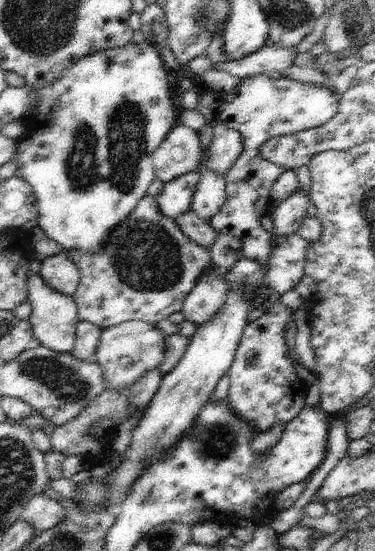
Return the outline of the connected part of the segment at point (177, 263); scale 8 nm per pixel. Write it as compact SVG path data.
M153 196L144 198L140 206L134 210L134 214L130 214L130 218L112 232L102 252L86 254L82 250L74 250L69 254L80 266L83 274L80 288L75 294L80 318L106 329L136 320L152 324L168 320L172 314L184 310L185 302L198 286L200 278L208 276L212 270L221 270L212 256L211 249L194 242L182 230L177 220L162 212L158 197Z

